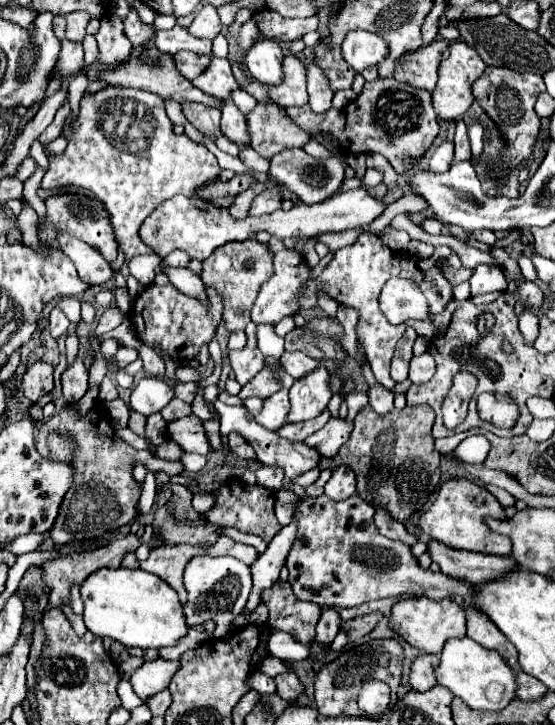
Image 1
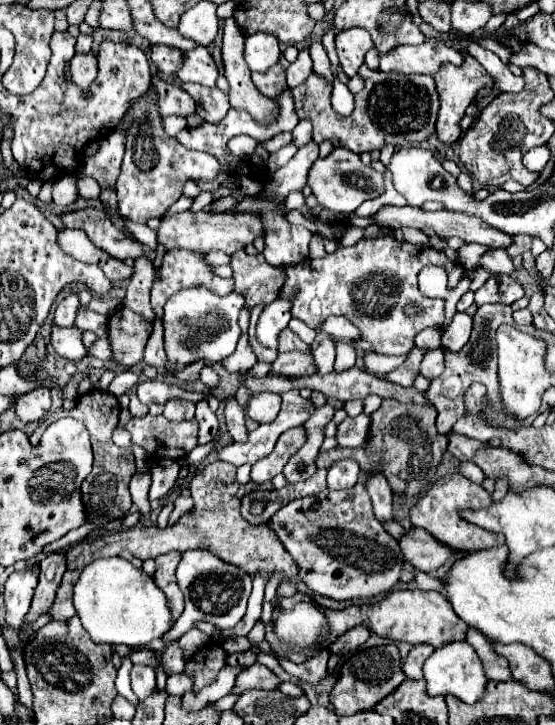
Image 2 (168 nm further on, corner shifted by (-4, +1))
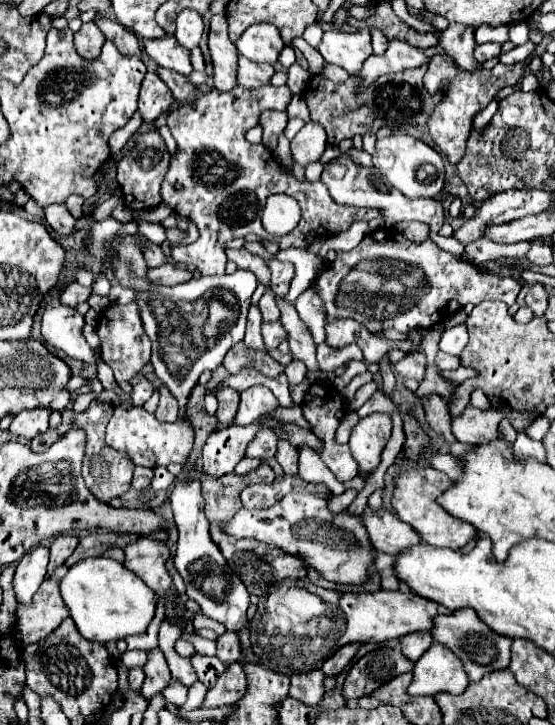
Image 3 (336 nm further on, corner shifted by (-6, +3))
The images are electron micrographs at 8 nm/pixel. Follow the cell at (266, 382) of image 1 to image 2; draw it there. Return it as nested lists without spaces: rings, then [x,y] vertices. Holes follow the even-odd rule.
[[[311,350],[307,352],[285,352],[273,362],[271,372],[281,376],[309,376],[315,372],[315,362]]]

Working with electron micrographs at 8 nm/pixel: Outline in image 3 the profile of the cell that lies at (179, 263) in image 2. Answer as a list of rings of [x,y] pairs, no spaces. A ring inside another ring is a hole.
[[[235,86],[229,92],[219,92],[215,88],[211,88],[209,92],[205,92],[201,98],[195,98],[193,102],[181,104],[177,110],[171,112],[171,116],[167,118],[167,124],[171,128],[173,138],[177,140],[179,152],[177,156],[171,160],[171,168],[163,180],[161,186],[161,196],[163,202],[167,202],[169,206],[175,206],[175,210],[183,216],[193,216],[197,226],[201,228],[201,236],[197,238],[197,242],[187,244],[187,246],[175,246],[171,250],[173,260],[183,260],[185,264],[193,264],[199,268],[199,272],[203,276],[221,276],[225,274],[225,244],[231,242],[237,236],[247,236],[247,234],[257,234],[263,240],[269,242],[277,242],[279,250],[287,250],[287,248],[309,248],[311,242],[319,236],[327,236],[327,234],[339,234],[345,232],[355,220],[373,220],[373,218],[381,218],[381,210],[353,210],[353,208],[343,208],[337,206],[333,202],[333,198],[329,196],[327,188],[323,182],[297,182],[293,174],[285,174],[281,164],[277,162],[275,156],[267,154],[265,146],[257,146],[257,144],[249,144],[245,140],[245,132],[249,128],[259,124],[259,116],[264,110],[285,111],[289,102],[291,102],[291,90],[287,86],[261,86],[255,90],[243,88],[243,86]],[[269,194],[289,194],[293,196],[299,206],[301,206],[301,220],[297,224],[297,228],[283,236],[283,238],[273,238],[265,232],[265,228],[261,226],[261,210],[265,208],[265,200]],[[205,216],[205,226],[199,222]]]

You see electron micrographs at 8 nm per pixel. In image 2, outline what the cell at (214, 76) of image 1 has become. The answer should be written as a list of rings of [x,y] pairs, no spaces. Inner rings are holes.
[[[197,46],[193,50],[183,52],[183,64],[175,72],[175,76],[181,82],[197,82],[197,84],[211,88],[211,86],[215,86],[219,70],[217,70],[209,50],[203,46]]]

